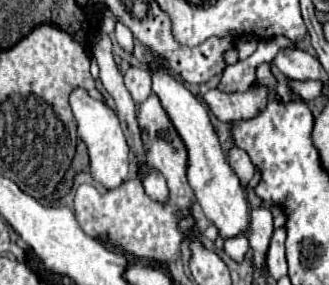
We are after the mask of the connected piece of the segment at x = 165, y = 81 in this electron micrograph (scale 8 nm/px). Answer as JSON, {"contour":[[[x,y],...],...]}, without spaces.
{"contour":[[[150,54],[150,56],[152,56],[152,60],[146,62],[146,68],[152,74],[152,90],[160,98],[162,108],[166,110],[170,122],[174,124],[178,136],[182,138],[182,142],[186,146],[188,184],[194,190],[196,200],[200,202],[206,218],[216,224],[222,238],[236,236],[240,232],[246,234],[248,224],[250,224],[246,194],[244,194],[244,188],[240,186],[236,172],[232,170],[232,166],[226,160],[226,154],[224,154],[220,140],[218,140],[218,134],[210,122],[206,104],[202,100],[198,100],[180,80],[176,80],[172,76],[172,72],[168,70],[168,62],[162,56],[156,56],[156,54]]]}

